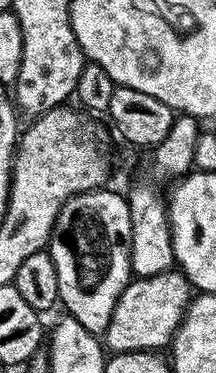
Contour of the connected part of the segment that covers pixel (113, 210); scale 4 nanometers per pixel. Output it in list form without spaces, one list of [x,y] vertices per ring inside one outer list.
[[[109,190],[83,192],[72,196],[62,206],[52,231],[52,239],[48,241],[47,252],[54,262],[54,270],[58,270],[59,303],[64,304],[63,311],[69,316],[78,318],[86,330],[103,334],[110,326],[110,316],[114,314],[114,306],[122,294],[122,290],[133,279],[132,259],[132,223],[130,222],[130,206],[123,195]]]

